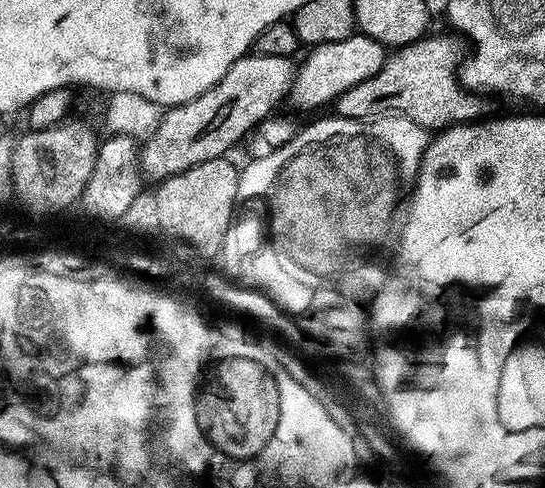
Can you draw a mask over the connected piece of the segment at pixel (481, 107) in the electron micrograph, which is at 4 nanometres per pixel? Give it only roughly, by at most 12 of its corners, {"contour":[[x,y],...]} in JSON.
{"contour":[[423,36],[334,103],[339,117],[400,115],[427,132],[489,113],[465,90],[466,42]]}

